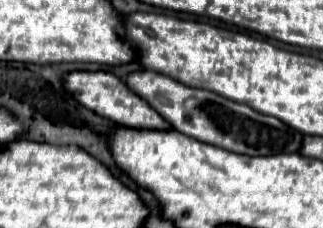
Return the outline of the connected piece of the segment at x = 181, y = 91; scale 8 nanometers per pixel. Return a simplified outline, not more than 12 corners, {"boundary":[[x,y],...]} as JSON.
{"boundary":[[153,70],[127,86],[175,130],[235,154],[297,152],[301,132]]}

